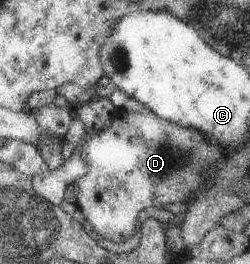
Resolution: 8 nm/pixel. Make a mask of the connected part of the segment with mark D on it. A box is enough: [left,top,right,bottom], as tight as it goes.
[72,109,225,243]

